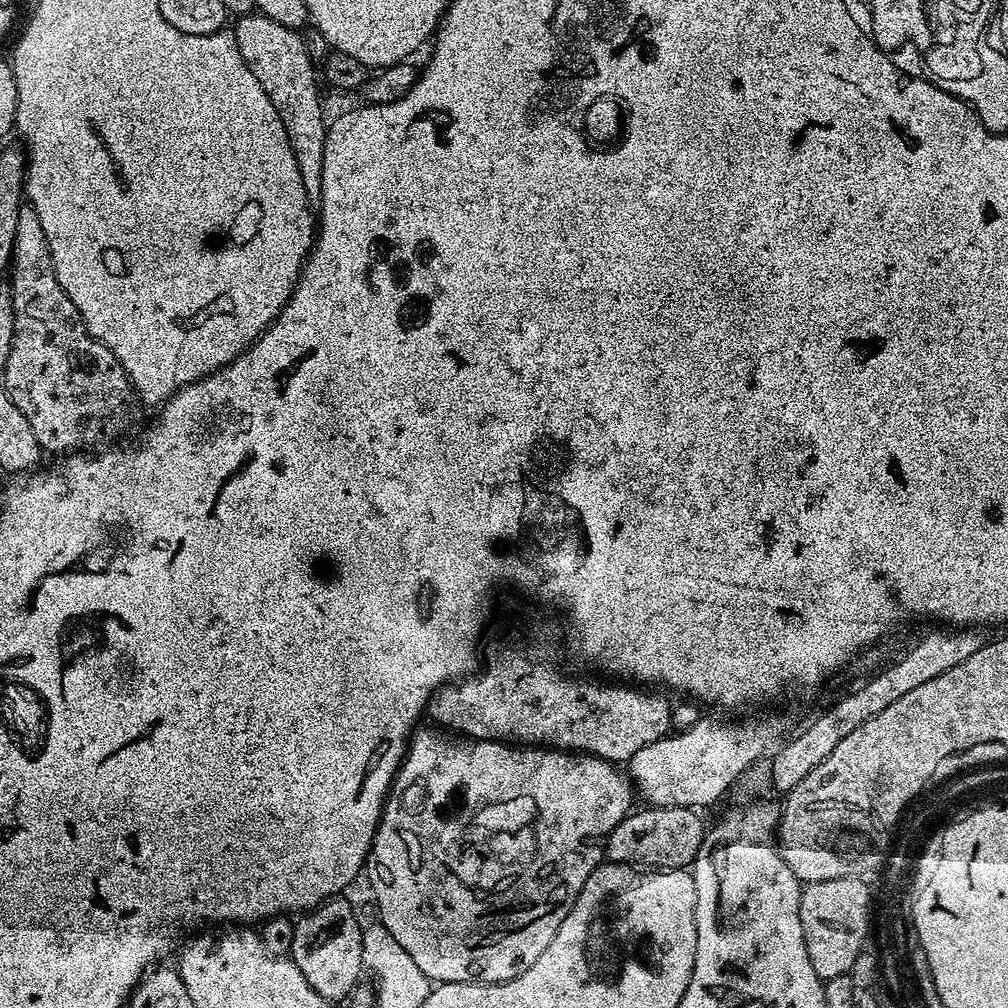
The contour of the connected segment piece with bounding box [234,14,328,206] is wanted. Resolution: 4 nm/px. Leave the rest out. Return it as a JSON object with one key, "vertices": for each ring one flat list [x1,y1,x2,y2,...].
{"vertices":[[259,14,241,16,235,23,238,54,242,54,242,62,246,62,254,83,262,86,262,90,266,90,266,98,274,102,274,110,278,110,278,118,282,118,286,138,290,138,290,150,294,150,294,162,298,162,298,174,302,174,302,186,306,186,308,203,318,206,322,202,322,158,328,130,326,120,320,117,320,92,316,89,318,72,303,46,301,33,297,29,282,26,282,22,274,22,274,18]]}

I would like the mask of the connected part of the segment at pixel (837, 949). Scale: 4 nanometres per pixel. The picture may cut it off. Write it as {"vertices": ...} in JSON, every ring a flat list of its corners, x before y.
{"vertices":[[855,881,809,884,800,893,800,917,802,934,806,938,806,954,810,954,814,974,818,974,823,981,849,975,867,919,867,892,864,885]]}

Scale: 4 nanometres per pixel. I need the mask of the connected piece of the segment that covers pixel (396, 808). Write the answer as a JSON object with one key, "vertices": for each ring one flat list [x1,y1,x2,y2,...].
{"vertices":[[435,727,423,728,413,731,408,741,408,750,392,780,388,799,380,811,380,824,368,851,366,877,372,887,372,896,376,899,376,908,380,911,378,918,384,928,394,934,398,946,402,946,402,950,414,958,418,970,422,970,429,980,441,984,475,980,481,980,484,984,506,982,528,969,534,958,538,958,538,954,550,946,550,938,558,934,558,926,562,926,562,918,570,914,570,906,574,906,586,878,590,878,592,871,605,859,606,848,601,841,633,811,634,785,617,765,597,756,543,746,513,746,498,740,473,740]]}

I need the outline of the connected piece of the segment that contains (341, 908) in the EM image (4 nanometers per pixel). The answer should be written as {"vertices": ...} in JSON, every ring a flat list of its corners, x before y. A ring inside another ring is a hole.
{"vertices":[[344,899,325,900,318,907,305,911,294,923,294,942,290,953,290,959,298,966,298,970,302,970,302,978,306,978,306,982,310,982,310,986,314,986,314,990,322,994,322,998,333,1002,344,1002,351,997,353,988,361,983,360,971,365,971,366,968,362,958,364,928,356,917,351,902]]}

